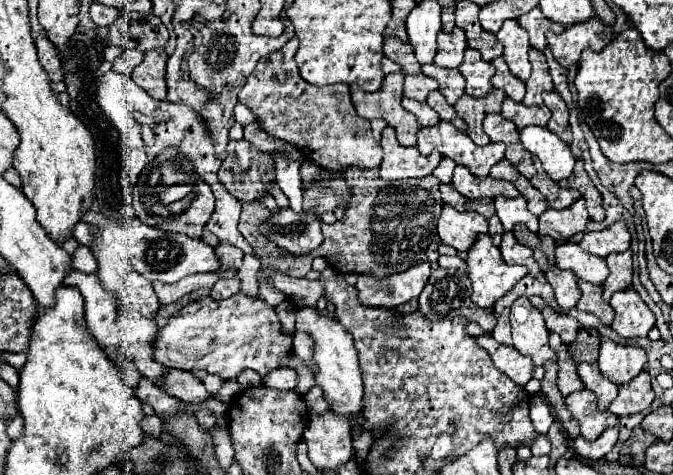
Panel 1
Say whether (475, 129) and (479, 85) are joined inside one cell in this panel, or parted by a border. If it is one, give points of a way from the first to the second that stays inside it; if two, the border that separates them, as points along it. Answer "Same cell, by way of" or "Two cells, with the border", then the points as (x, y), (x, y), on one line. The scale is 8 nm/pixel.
Two cells, with the border (465, 94), (470, 95), (474, 98), (486, 97), (487, 93), (490, 93), (494, 88)

